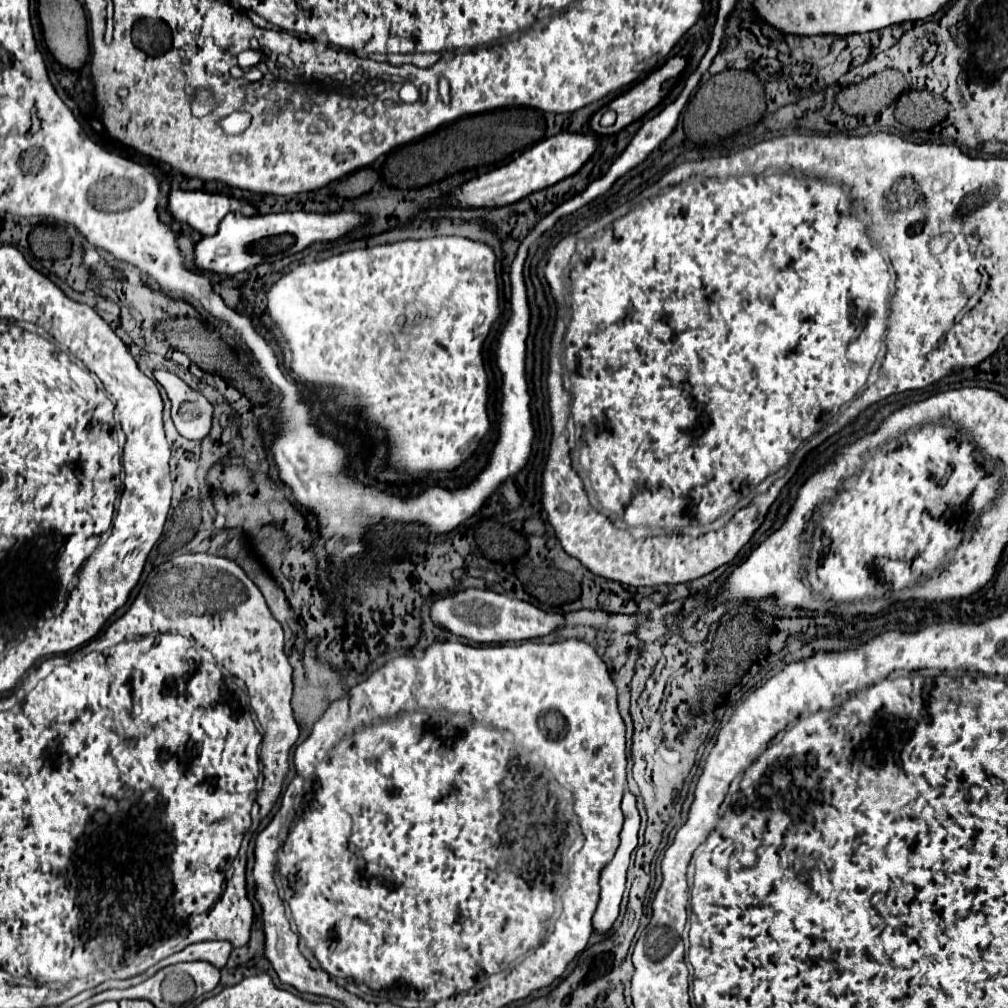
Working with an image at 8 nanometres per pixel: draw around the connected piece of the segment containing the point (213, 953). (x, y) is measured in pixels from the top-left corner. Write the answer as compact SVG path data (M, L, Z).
M201 941L201 943L193 943L193 945L187 945L183 951L175 953L175 955L169 955L165 957L163 961L155 963L153 967L149 967L147 971L131 977L131 979L123 979L123 981L103 981L99 987L101 991L103 989L111 989L111 987L119 987L119 989L125 989L125 987L131 987L131 985L137 985L137 983L143 983L145 979L149 979L151 975L155 975L159 969L167 967L167 965L175 965L175 963L181 963L181 961L207 961L211 963L213 967L221 969L227 959L229 959L229 953L231 953L231 943L227 941Z

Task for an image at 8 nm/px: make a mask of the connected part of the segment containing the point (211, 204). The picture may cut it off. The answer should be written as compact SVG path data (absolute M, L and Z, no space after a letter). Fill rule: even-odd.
M171 191L169 209L177 221L191 225L201 235L215 235L227 213L240 212L247 216L257 213L250 202L203 191Z

